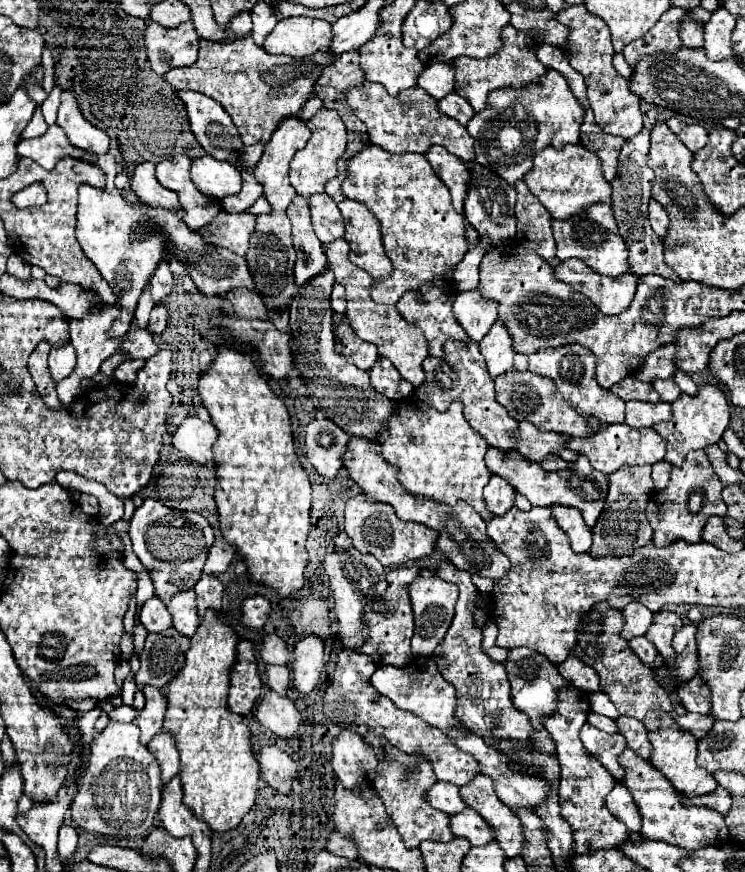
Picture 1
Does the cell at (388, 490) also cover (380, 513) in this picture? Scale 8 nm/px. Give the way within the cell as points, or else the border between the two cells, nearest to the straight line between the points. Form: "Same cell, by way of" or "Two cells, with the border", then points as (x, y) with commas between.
Two cells, with the border (362, 493), (371, 501), (383, 502), (392, 506), (400, 520), (417, 522), (435, 530), (438, 533), (435, 550)

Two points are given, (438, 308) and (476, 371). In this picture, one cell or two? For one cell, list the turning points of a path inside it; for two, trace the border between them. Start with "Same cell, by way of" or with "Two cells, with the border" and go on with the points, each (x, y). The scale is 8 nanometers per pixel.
Two cells, with the border (429, 355), (435, 356), (436, 358), (442, 357), (442, 346), (445, 346), (445, 343), (447, 341), (451, 340), (465, 342), (469, 341), (469, 339)

